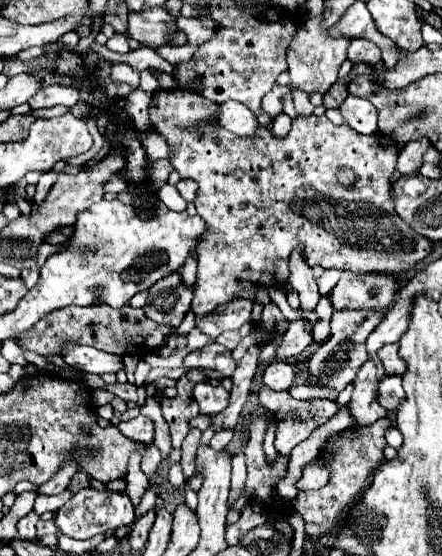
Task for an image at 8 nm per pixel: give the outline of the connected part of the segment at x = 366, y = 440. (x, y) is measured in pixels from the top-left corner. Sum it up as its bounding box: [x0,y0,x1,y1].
[293,419,391,535]

